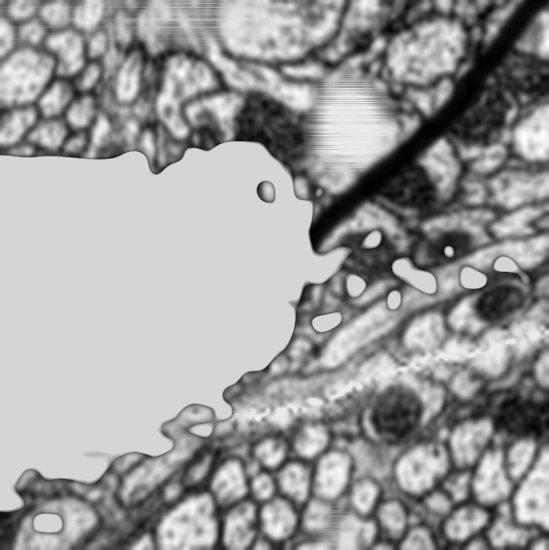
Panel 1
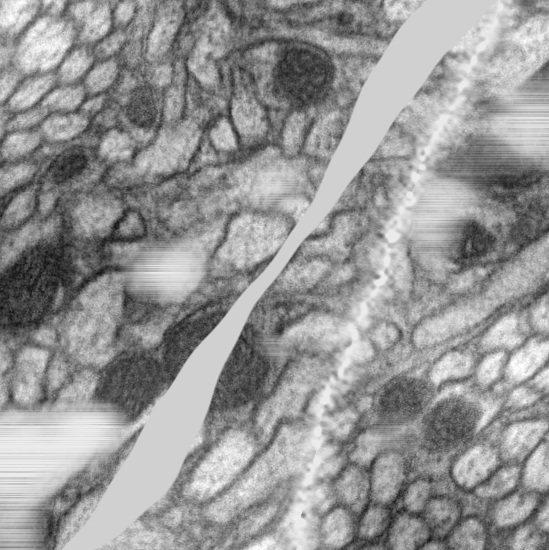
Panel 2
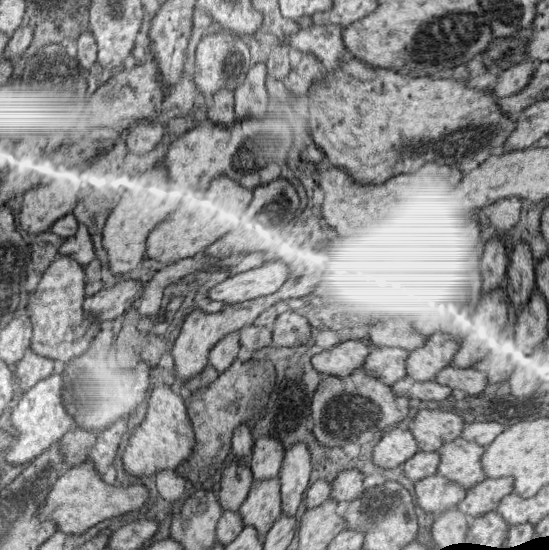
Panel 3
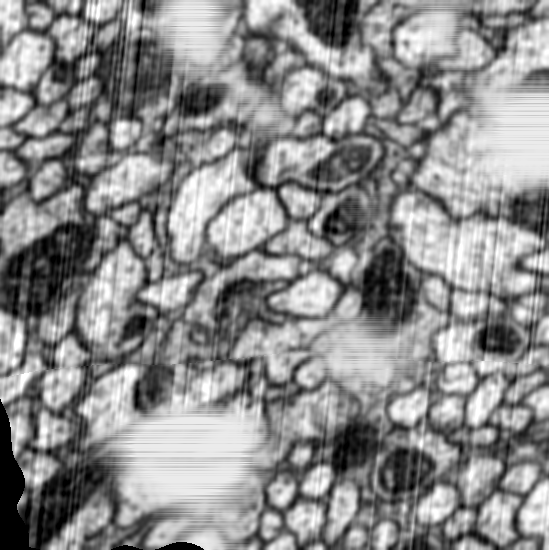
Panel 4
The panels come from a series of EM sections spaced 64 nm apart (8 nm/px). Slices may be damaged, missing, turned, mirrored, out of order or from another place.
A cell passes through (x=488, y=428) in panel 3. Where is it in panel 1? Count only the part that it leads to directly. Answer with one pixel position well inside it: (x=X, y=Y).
(x=519, y=458)

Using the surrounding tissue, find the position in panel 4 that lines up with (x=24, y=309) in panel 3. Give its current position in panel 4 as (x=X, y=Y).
(x=69, y=298)

